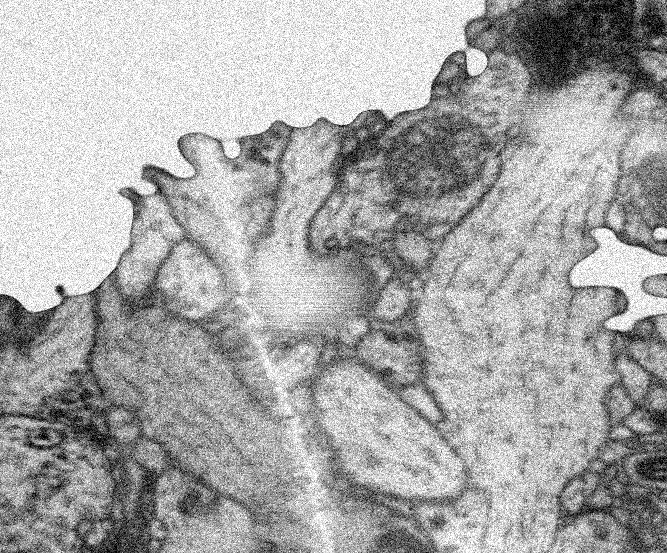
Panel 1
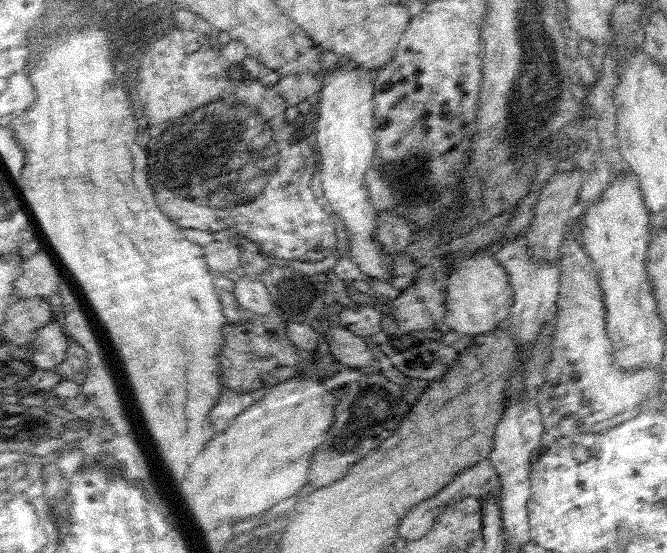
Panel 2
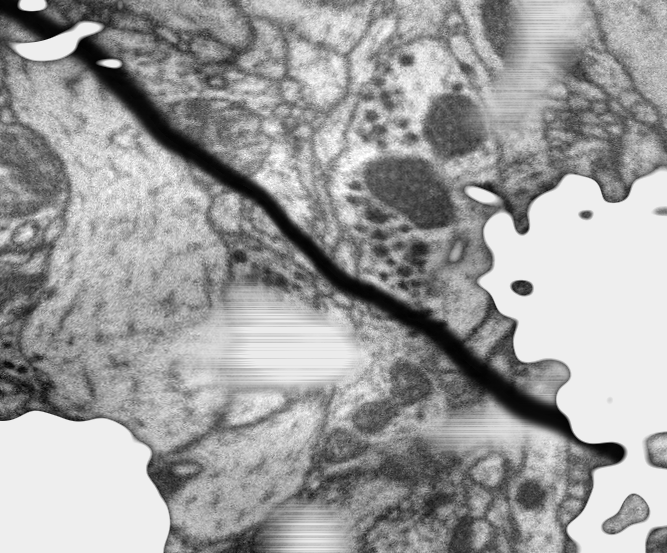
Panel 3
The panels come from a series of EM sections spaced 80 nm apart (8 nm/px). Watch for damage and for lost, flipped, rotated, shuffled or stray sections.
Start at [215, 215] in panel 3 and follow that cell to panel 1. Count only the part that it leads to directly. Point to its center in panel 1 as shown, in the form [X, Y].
[410, 248]

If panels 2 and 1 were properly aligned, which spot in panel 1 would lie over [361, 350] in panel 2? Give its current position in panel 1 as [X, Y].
[299, 349]

